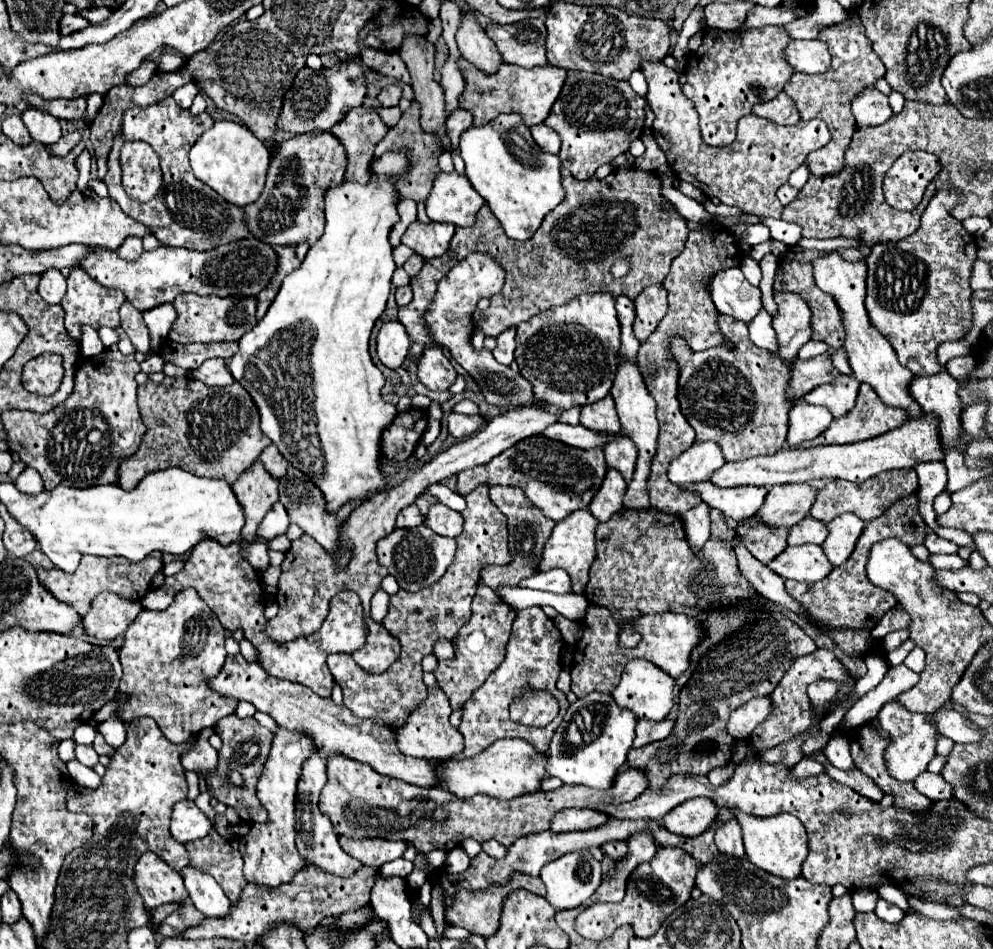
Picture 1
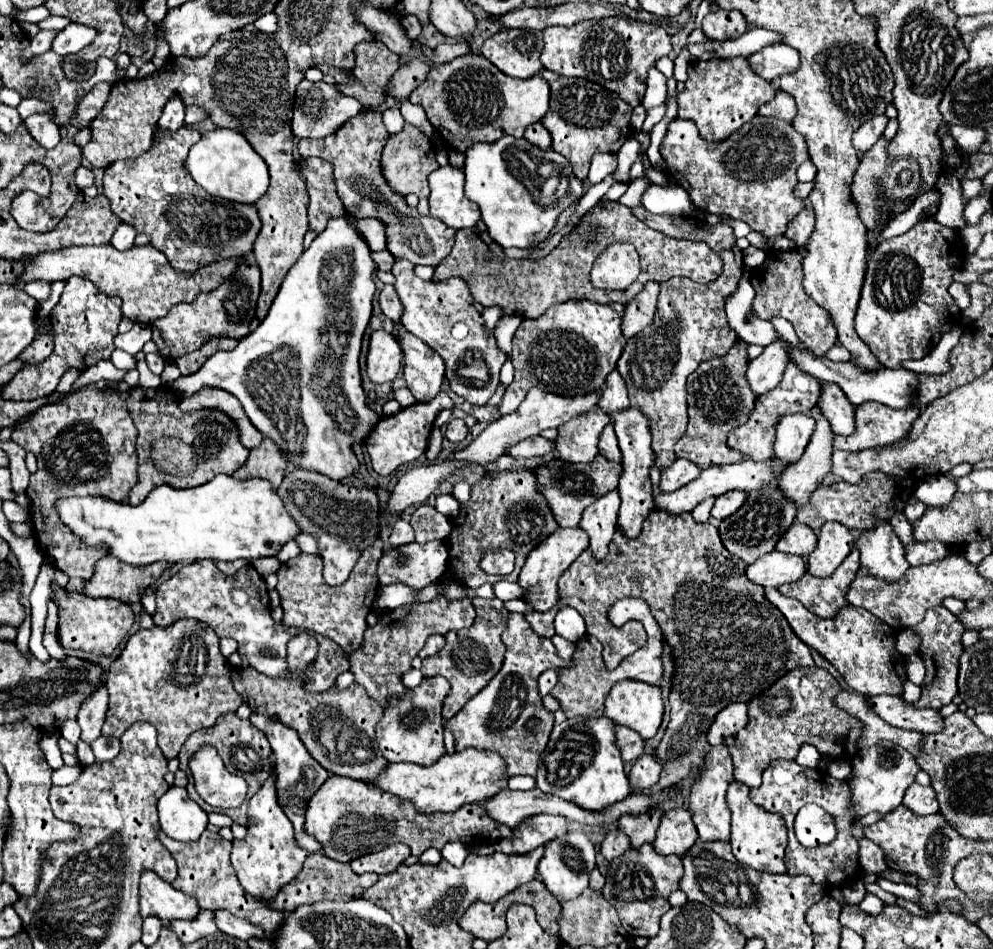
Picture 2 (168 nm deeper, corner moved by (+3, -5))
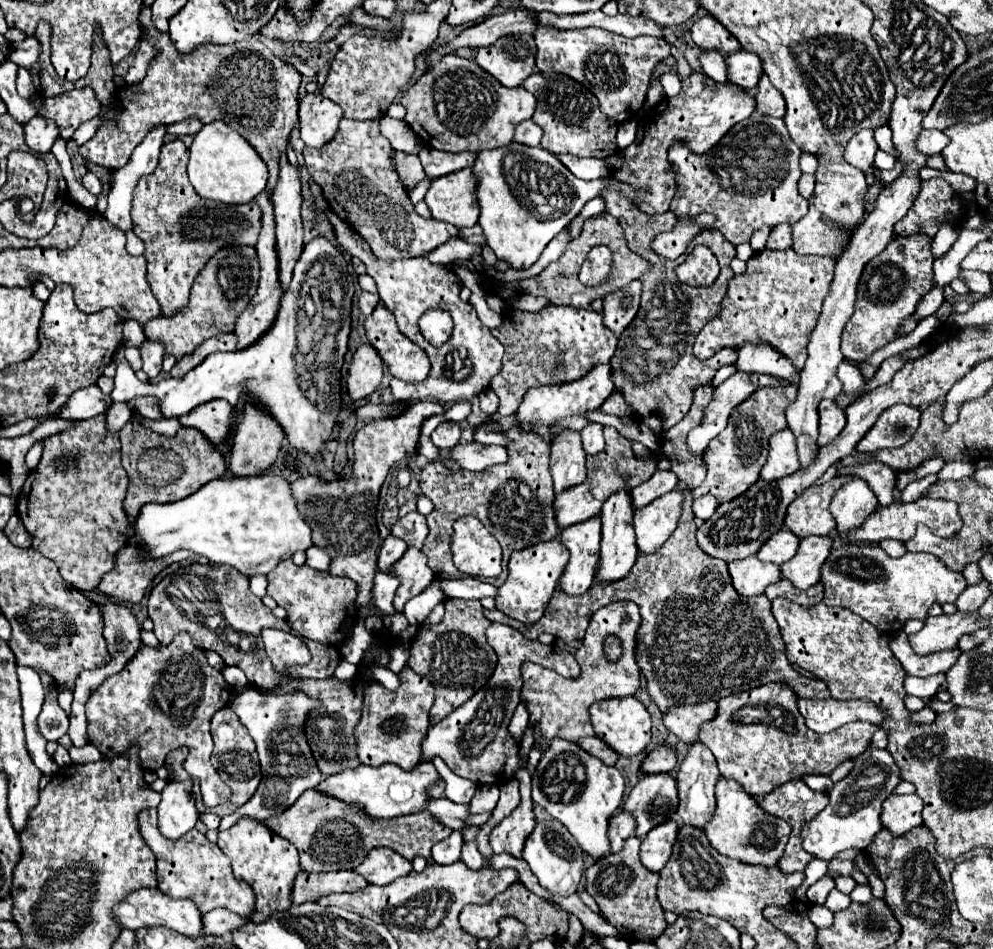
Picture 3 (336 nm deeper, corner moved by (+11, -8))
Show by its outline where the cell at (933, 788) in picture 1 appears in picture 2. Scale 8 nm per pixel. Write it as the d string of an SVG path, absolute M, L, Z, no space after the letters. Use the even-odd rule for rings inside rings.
M913 782L907 788L905 798L903 798L903 804L907 808L911 808L919 816L927 816L927 814L939 812L939 802L937 802L935 790L931 786L921 786L917 782Z

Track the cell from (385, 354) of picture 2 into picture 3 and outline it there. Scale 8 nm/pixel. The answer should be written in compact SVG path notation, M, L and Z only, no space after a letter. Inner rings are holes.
M361 345L347 371L347 393L353 401L369 397L383 379L383 361L371 345Z

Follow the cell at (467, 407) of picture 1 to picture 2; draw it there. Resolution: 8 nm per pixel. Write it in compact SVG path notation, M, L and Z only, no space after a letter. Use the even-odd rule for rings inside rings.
M569 300L551 306L541 318L523 320L513 336L515 380L507 386L503 400L497 404L497 412L501 416L515 412L533 386L563 396L601 390L607 374L615 370L625 342L627 338L621 332L621 316L607 304L589 300Z

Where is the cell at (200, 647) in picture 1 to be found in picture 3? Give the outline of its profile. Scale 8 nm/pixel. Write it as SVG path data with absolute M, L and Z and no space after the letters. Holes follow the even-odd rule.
M179 633L169 647L153 649L143 645L121 673L109 677L91 693L85 705L87 737L105 757L121 755L125 749L137 745L139 761L147 771L157 771L169 751L185 745L189 749L185 771L199 779L203 803L215 807L227 803L231 791L209 763L213 751L209 721L229 699L231 687L225 683L221 671L207 663L205 651L195 647L187 633Z

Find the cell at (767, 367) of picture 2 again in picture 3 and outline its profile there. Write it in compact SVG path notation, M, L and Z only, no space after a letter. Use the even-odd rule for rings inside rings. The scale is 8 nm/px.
M733 373L727 381L723 381L715 389L713 401L707 405L701 423L689 431L689 451L693 455L703 455L707 443L725 429L733 407L745 401L745 397L749 397L755 389L757 387L749 383L749 373Z

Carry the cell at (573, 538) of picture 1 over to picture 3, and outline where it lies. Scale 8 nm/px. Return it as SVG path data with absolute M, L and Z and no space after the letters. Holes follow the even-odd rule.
M559 539L537 543L537 545L531 545L529 549L511 553L509 565L507 565L509 575L507 575L507 581L497 589L495 607L507 617L517 619L527 625L539 621L559 583L559 577L563 575L567 561L569 561L569 551L559 543Z

